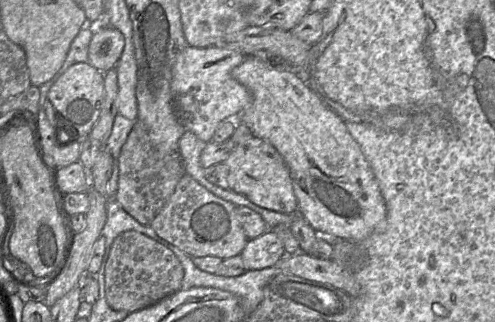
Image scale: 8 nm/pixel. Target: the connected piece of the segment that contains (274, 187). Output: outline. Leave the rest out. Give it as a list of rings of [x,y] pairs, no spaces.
[[[252,137],[236,147],[224,163],[229,168],[229,187],[252,203],[275,212],[295,214],[298,202],[294,194],[289,168],[276,148],[267,140]]]

